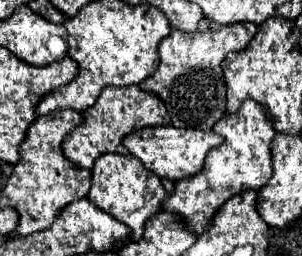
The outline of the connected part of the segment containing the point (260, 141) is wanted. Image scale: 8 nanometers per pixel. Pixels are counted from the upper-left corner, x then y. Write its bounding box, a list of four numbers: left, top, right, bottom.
[162,100,276,234]

